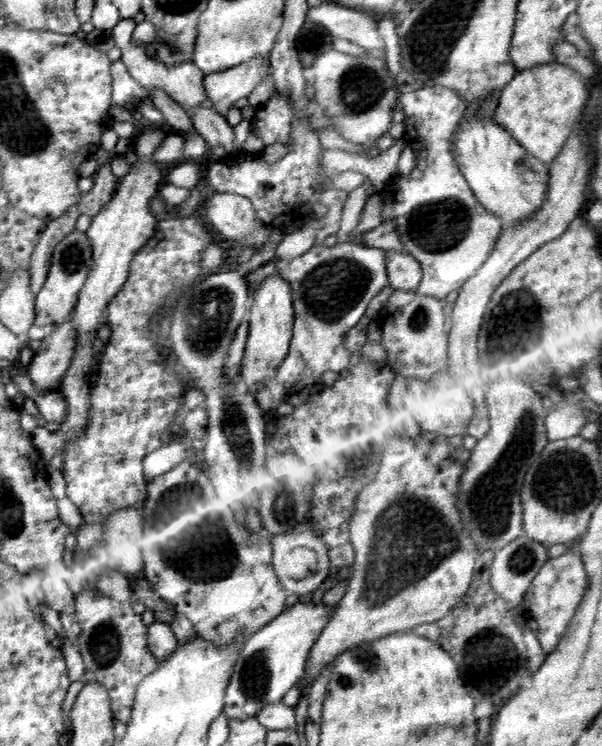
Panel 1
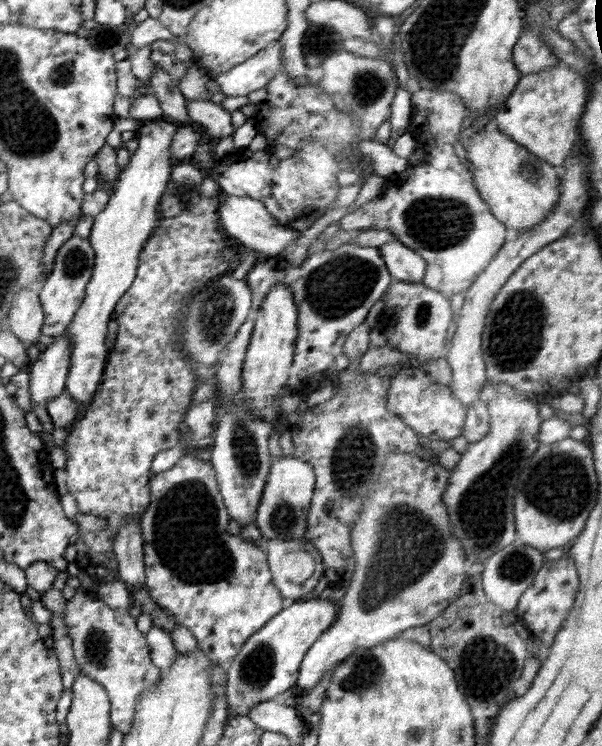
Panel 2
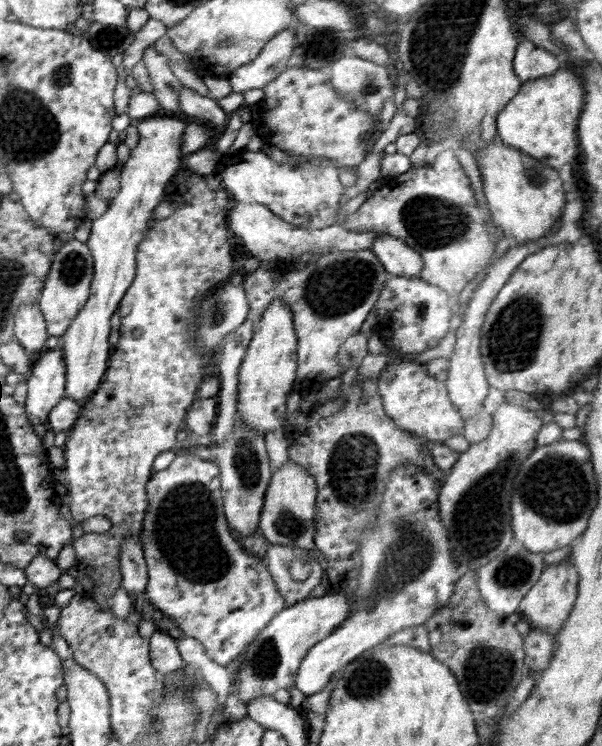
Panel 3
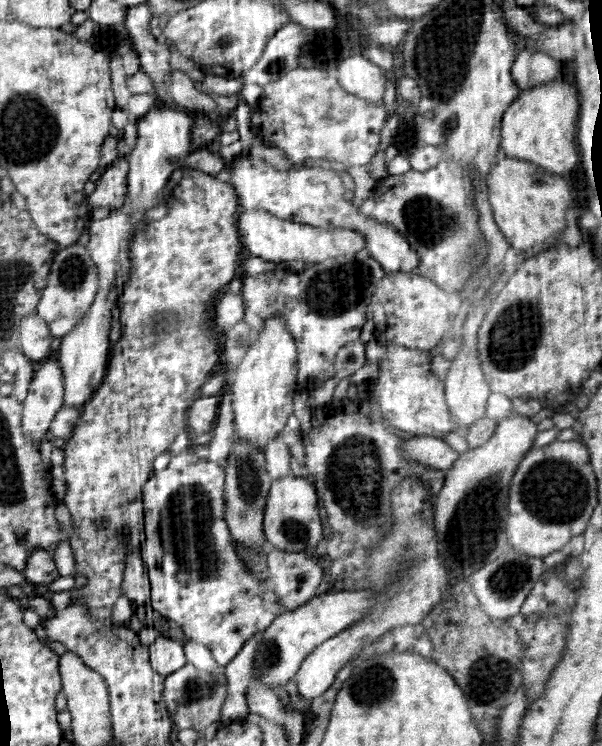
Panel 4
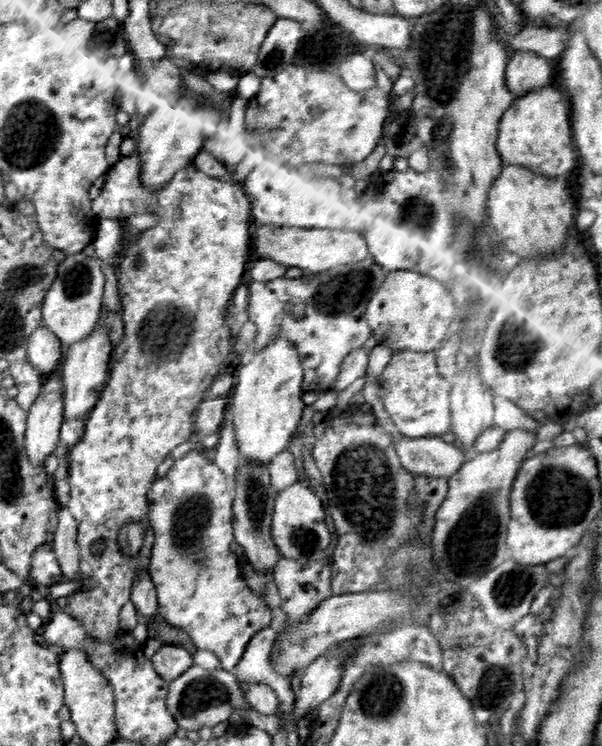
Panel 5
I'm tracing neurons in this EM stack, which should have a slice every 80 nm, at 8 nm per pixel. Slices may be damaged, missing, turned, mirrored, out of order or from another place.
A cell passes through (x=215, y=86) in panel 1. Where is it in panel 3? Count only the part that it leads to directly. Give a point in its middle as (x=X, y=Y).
(x=259, y=74)

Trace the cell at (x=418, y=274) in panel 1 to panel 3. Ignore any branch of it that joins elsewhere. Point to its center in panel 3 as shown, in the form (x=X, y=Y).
(x=397, y=258)

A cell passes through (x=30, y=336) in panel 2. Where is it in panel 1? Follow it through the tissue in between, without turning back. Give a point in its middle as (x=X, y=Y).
(x=16, y=311)

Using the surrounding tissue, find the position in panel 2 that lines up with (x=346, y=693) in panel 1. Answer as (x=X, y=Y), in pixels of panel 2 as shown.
(x=341, y=695)

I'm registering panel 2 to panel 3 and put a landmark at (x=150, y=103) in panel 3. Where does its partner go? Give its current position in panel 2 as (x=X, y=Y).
(x=150, y=103)

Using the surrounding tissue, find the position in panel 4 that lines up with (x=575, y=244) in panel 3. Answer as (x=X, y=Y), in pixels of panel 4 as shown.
(x=575, y=244)

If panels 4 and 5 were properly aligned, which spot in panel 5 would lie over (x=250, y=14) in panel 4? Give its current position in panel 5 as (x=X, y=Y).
(x=245, y=11)

